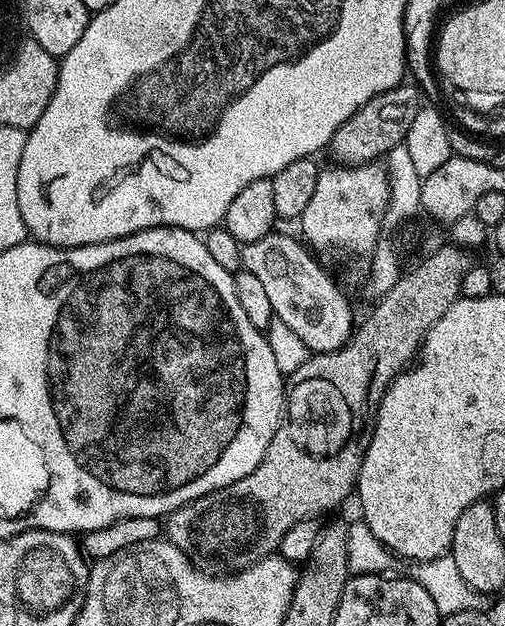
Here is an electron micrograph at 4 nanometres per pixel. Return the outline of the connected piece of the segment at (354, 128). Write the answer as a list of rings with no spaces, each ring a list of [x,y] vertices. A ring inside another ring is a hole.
[[[402,83],[375,95],[375,99],[363,103],[363,107],[359,107],[359,111],[355,111],[347,123],[333,132],[332,160],[342,165],[372,165],[380,162],[396,145],[404,142],[407,130],[411,128],[422,104],[422,92],[413,83]]]

